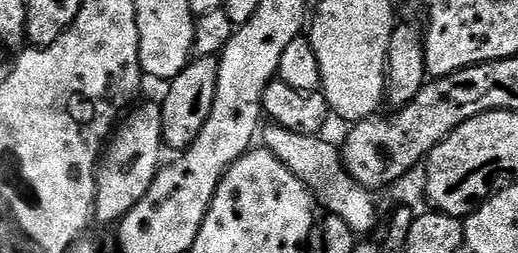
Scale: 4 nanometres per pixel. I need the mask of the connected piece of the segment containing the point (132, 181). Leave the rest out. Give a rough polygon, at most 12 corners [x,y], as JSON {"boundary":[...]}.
{"boundary":[[158,105],[122,119],[97,163],[94,217],[122,222],[165,150]]}

